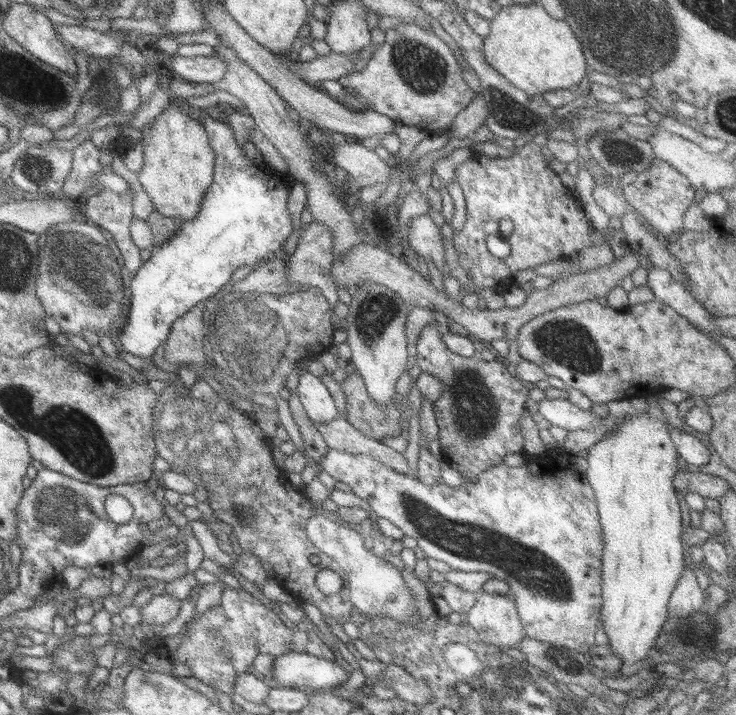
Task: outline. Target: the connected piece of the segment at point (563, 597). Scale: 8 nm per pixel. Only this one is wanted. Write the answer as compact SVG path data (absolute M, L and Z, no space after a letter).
M328 448L320 460L317 460L323 472L326 472L333 480L349 486L355 496L362 498L369 505L369 513L373 512L377 518L385 518L385 520L399 528L405 536L413 538L417 544L416 547L421 550L426 558L445 562L451 570L487 573L490 578L501 580L503 584L507 584L508 594L513 596L512 602L515 603L516 614L524 637L537 640L556 649L573 650L577 654L586 656L594 646L594 634L597 630L600 604L599 584L602 543L600 541L600 524L598 523L594 492L585 480L585 459L581 455L571 455L560 449L560 452L553 452L553 462L551 462L551 458L547 462L547 458L545 458L545 464L547 464L545 468L543 468L541 462L543 460L535 455L531 456L531 460L527 460L527 466L511 468L511 466L499 463L497 466L492 466L478 474L478 478L474 481L464 480L459 487L448 487L442 481L431 486L425 486L415 476L399 474L367 455L339 452Z

